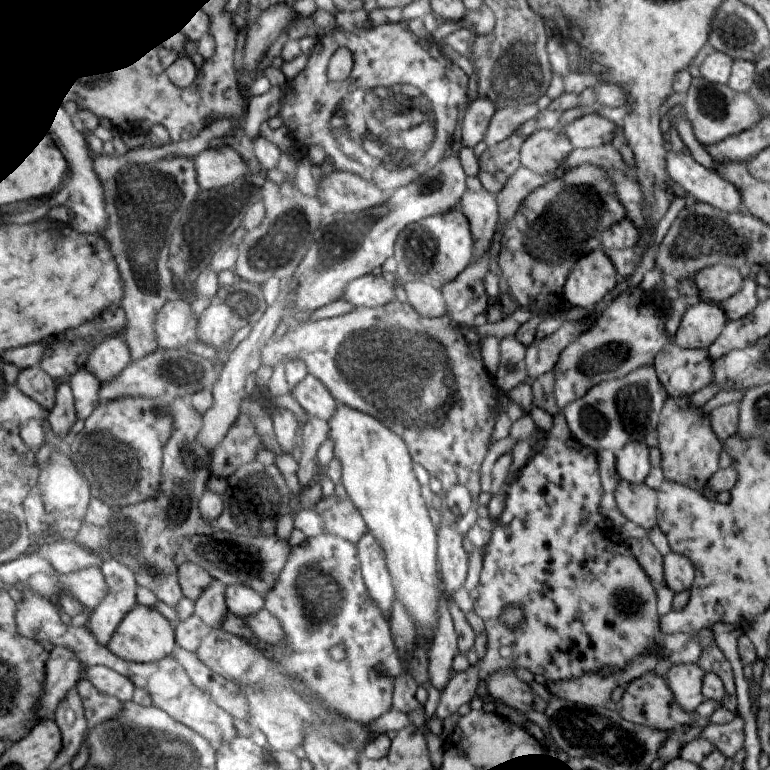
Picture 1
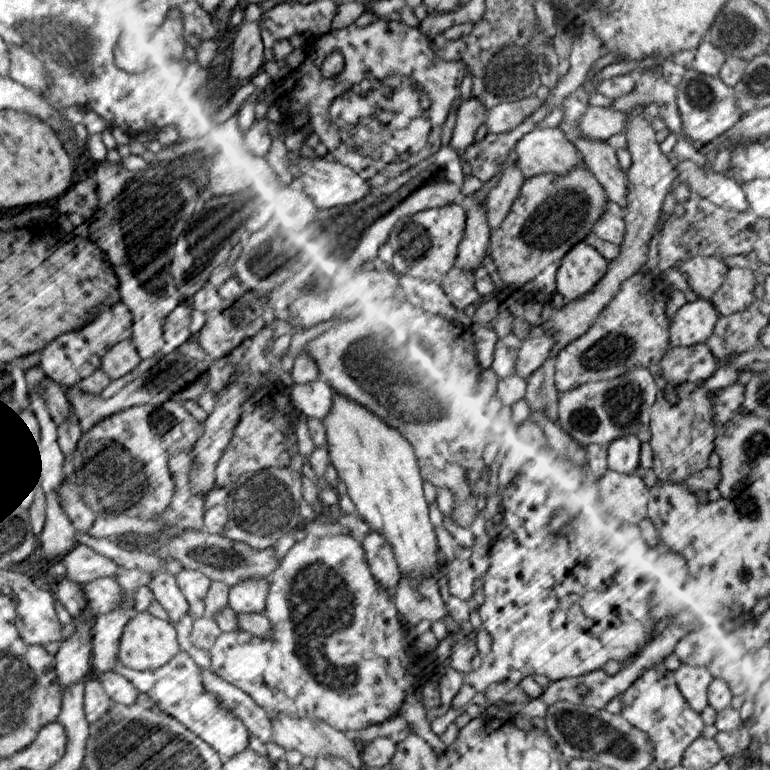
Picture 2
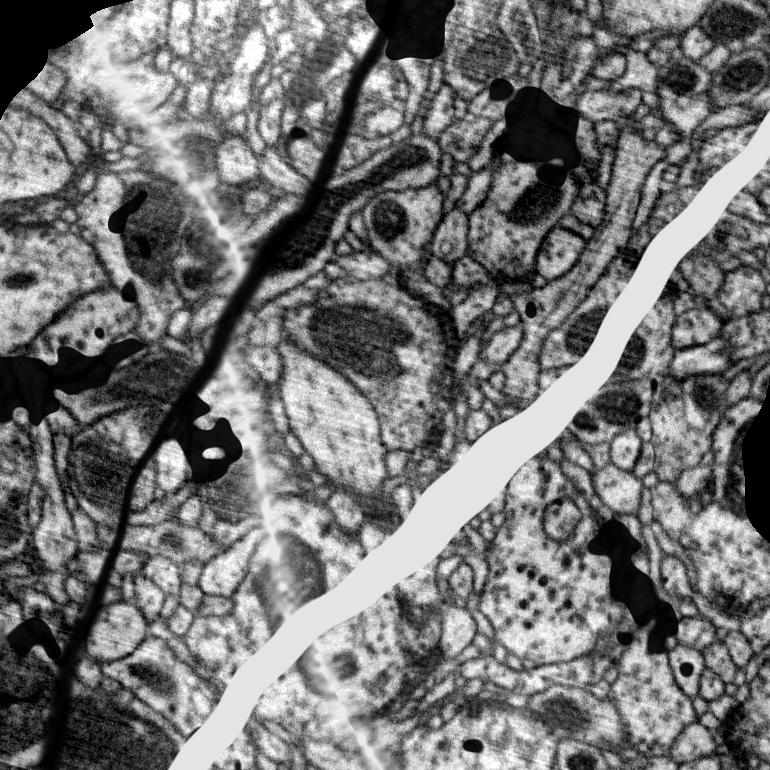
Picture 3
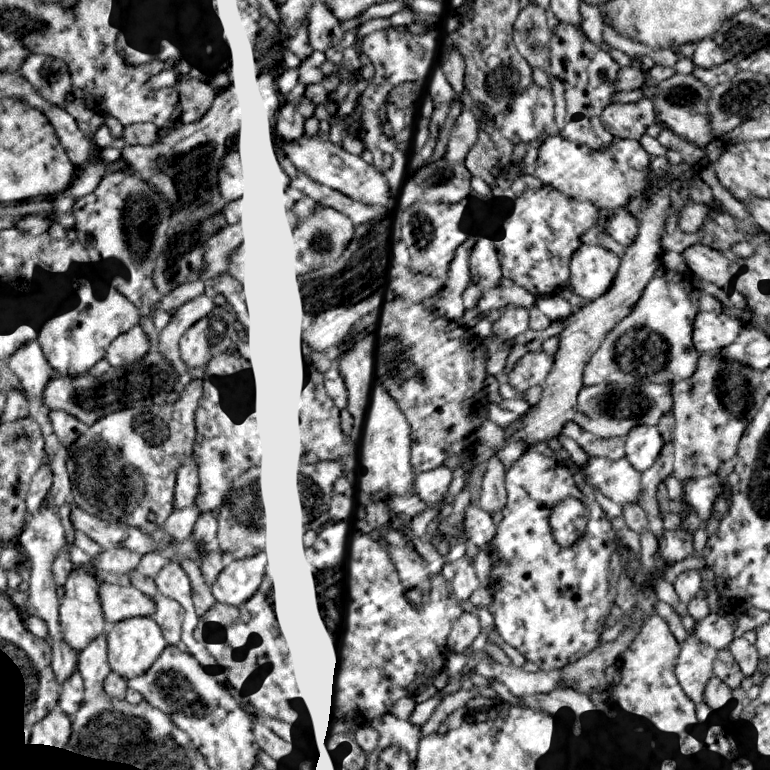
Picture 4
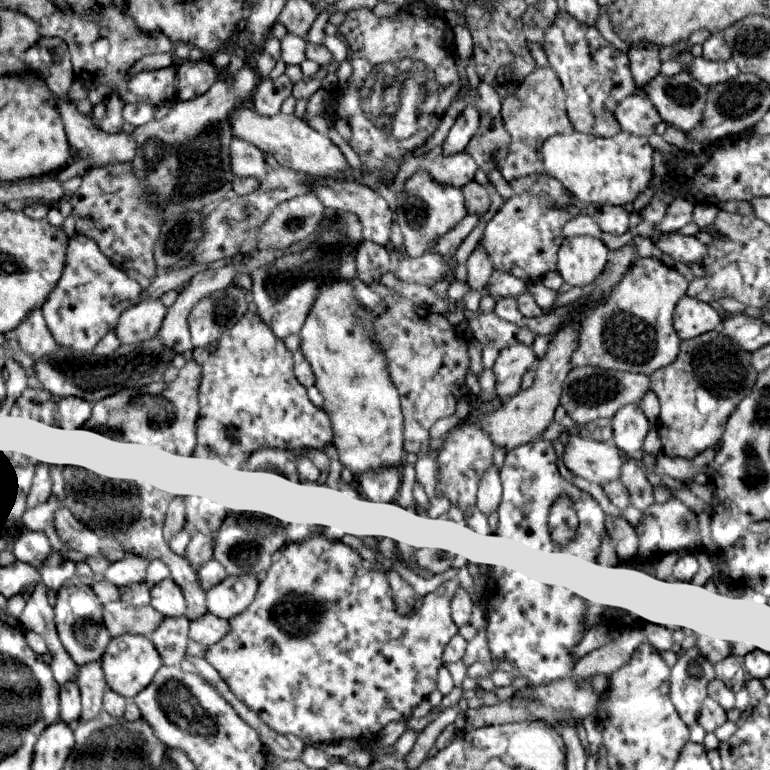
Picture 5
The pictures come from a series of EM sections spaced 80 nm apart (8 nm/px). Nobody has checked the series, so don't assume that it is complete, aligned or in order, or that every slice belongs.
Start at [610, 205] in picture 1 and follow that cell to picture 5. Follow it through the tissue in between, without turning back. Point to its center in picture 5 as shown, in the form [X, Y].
[523, 239]

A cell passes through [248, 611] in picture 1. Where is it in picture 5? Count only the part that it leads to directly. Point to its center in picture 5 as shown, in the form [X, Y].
[232, 594]

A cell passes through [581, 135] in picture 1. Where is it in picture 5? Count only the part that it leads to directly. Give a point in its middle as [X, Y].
[635, 115]

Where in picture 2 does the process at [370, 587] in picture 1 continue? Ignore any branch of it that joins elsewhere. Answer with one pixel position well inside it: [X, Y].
[380, 556]

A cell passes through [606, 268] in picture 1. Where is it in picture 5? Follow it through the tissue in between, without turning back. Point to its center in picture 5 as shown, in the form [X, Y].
[581, 259]

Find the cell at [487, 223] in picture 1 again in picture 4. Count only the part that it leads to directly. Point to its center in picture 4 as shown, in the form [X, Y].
[483, 269]

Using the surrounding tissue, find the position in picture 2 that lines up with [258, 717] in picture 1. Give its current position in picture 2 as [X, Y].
[263, 723]

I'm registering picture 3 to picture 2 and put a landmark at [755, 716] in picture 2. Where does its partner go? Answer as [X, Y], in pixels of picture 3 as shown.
[745, 705]

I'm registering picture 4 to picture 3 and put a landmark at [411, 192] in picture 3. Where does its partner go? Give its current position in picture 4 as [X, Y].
[443, 211]

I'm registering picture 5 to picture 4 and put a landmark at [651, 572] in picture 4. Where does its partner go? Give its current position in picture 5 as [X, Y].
[648, 557]

